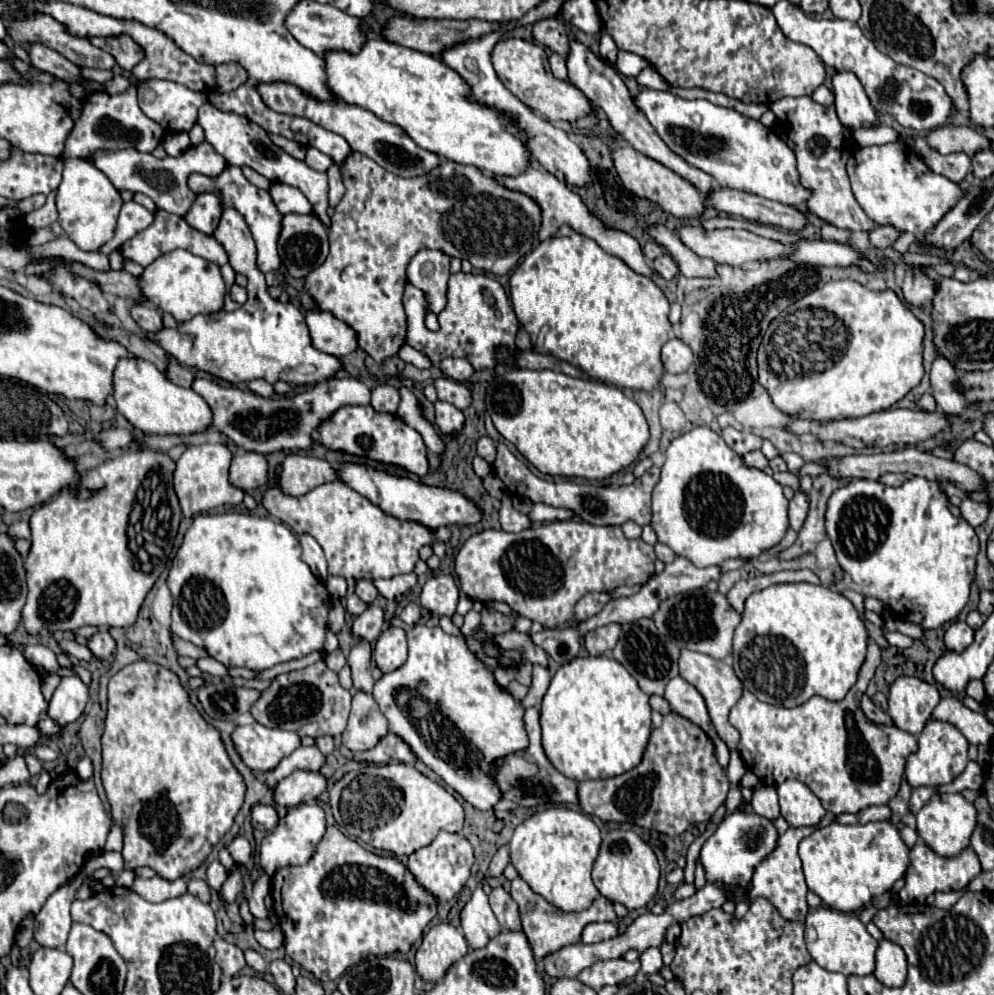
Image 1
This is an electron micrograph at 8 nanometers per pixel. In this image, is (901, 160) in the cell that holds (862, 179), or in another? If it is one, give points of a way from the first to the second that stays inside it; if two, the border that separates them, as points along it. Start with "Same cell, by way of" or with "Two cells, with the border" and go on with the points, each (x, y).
Same cell, by way of (881, 168)

